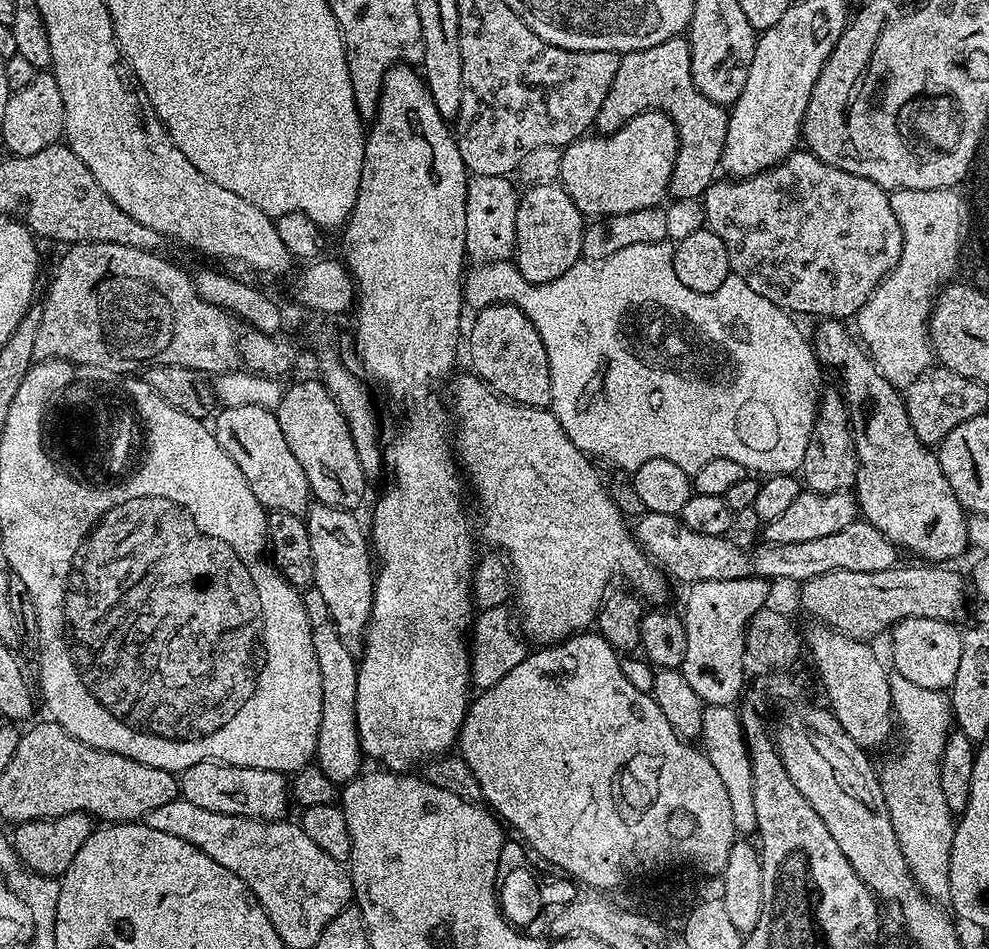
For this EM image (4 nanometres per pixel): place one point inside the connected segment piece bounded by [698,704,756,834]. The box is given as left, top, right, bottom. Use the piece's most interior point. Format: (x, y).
(723, 737)

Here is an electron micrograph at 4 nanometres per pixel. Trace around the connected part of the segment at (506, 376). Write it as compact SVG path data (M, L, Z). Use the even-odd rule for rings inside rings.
M491 304L473 316L476 317L472 320L472 329L466 332L471 371L513 404L548 408L552 402L550 362L546 358L546 346L542 346L542 338L534 330L534 322L513 304Z

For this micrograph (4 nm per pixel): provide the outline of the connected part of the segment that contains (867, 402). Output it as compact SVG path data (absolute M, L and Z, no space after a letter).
M821 319L816 328L816 337L810 343L816 350L816 359L825 369L840 368L840 380L844 383L842 395L848 405L848 421L852 424L852 439L856 442L856 487L854 495L858 512L863 519L882 530L897 549L913 552L913 557L928 562L948 562L951 556L960 556L969 551L968 516L958 502L946 474L942 474L940 457L929 445L923 444L910 426L908 408L904 405L901 389L891 384L872 363L872 357L862 347L861 341L848 333L848 324L839 320Z

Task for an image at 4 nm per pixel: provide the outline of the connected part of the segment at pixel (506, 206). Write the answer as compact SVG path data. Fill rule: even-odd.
M472 176L466 194L466 242L465 253L473 261L492 264L496 260L508 260L516 250L516 202L518 188L511 184L508 176Z

